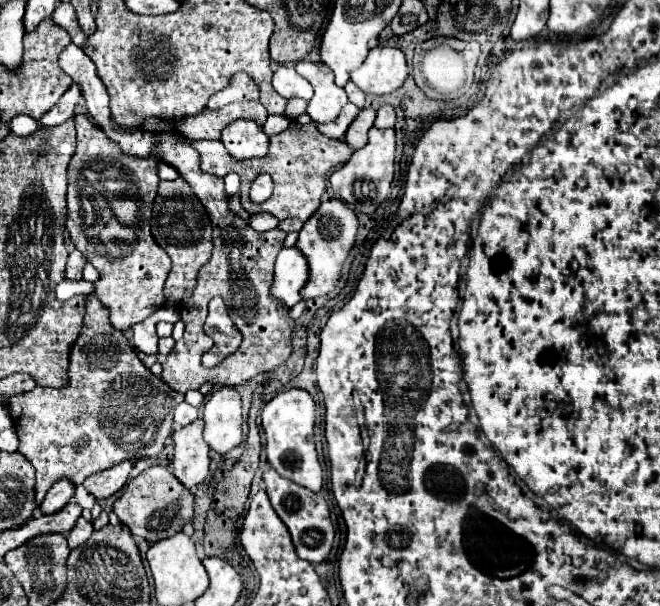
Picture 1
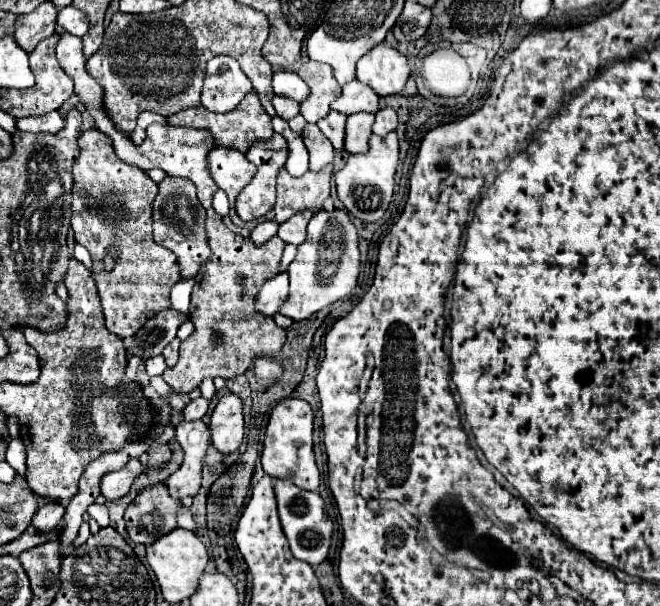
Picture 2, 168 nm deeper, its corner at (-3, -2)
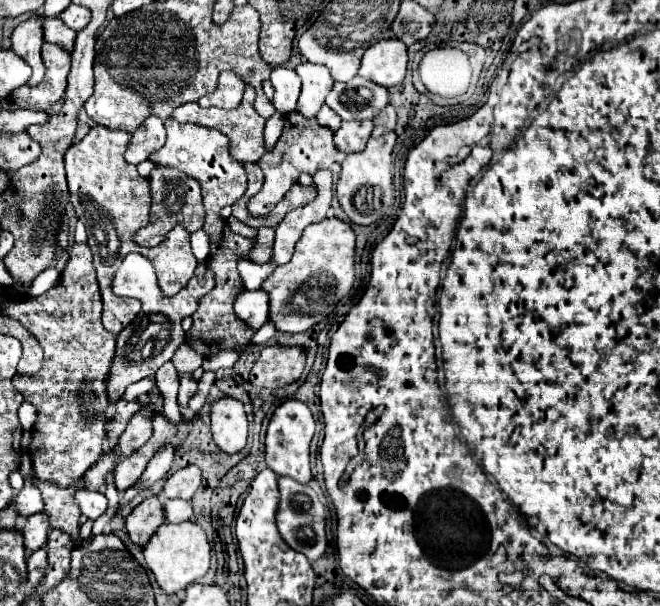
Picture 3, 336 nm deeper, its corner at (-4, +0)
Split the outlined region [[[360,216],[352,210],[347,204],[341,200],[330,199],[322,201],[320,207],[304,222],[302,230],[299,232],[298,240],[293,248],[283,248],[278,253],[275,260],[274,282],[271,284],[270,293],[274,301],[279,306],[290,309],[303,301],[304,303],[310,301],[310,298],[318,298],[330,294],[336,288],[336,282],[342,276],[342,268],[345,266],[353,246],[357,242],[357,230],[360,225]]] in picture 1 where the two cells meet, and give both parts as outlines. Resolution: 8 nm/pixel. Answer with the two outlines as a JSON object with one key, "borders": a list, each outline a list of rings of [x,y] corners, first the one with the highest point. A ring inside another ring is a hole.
{"borders":[[[[330,199],[322,201],[320,207],[304,222],[299,232],[295,248],[302,251],[309,266],[309,280],[302,287],[301,301],[310,301],[310,298],[318,298],[330,294],[336,288],[336,282],[342,276],[342,268],[345,266],[353,246],[357,242],[357,230],[360,225],[360,216],[341,200]]],[[[295,247],[283,248],[275,260],[271,297],[279,306],[290,309],[301,302],[301,291],[306,280],[309,280],[309,266],[302,251]]]]}

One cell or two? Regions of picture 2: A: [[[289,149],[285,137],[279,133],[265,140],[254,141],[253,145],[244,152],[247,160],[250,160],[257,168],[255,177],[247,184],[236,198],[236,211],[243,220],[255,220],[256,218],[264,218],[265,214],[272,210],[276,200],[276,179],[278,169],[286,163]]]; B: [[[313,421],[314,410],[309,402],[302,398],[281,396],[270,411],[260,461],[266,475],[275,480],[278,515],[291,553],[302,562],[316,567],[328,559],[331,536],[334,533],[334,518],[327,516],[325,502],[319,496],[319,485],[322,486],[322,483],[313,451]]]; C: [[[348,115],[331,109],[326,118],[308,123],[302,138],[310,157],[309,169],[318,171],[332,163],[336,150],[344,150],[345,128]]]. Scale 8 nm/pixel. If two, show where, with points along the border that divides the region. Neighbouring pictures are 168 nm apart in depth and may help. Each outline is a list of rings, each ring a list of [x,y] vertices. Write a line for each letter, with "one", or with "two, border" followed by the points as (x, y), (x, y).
A: one
B: two, border (275, 480), (277, 478), (290, 479), (302, 488), (318, 491)
C: two, border (317, 123), (318, 129), (335, 150)

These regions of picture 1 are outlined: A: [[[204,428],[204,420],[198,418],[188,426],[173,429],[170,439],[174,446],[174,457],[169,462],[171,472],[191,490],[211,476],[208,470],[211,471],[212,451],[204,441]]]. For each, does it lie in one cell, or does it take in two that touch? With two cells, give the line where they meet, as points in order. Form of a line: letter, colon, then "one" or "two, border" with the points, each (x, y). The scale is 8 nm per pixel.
A: one

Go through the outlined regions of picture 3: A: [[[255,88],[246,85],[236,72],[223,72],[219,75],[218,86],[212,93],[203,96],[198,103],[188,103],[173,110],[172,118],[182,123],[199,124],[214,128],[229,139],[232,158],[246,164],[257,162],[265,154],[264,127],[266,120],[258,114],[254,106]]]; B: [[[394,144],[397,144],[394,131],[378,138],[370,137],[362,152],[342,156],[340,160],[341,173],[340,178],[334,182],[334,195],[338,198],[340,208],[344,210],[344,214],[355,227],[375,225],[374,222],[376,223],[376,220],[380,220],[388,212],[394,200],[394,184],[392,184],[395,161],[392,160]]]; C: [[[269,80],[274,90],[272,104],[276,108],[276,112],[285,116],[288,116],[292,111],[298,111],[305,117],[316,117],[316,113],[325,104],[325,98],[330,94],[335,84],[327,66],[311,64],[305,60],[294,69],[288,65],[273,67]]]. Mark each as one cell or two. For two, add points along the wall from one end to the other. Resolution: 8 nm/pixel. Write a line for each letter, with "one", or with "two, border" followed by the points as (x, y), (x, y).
A: two, border (246, 85), (238, 104), (230, 109), (214, 106), (202, 107), (197, 104)
B: one
C: two, border (294, 69), (300, 79), (300, 91), (295, 105), (296, 110)

